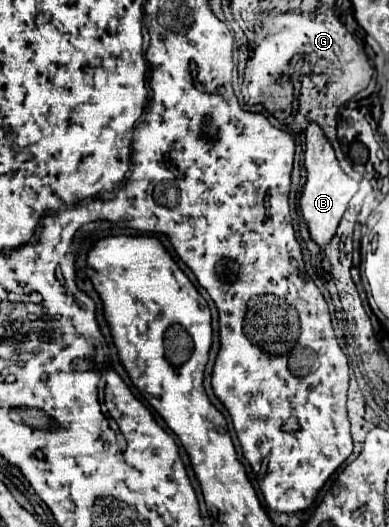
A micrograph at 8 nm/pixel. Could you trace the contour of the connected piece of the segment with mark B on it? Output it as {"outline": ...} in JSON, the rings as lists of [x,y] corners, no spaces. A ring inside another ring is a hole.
{"outline":[[[310,124],[306,128],[304,168],[306,168],[306,186],[304,186],[304,192],[300,198],[302,216],[308,224],[308,232],[310,232],[312,240],[318,246],[326,246],[332,240],[332,236],[334,236],[334,232],[336,232],[336,228],[338,228],[338,224],[348,208],[348,202],[358,192],[358,182],[354,182],[352,178],[348,178],[342,172],[342,168],[334,156],[334,148],[326,140],[326,136],[318,124]]]}

